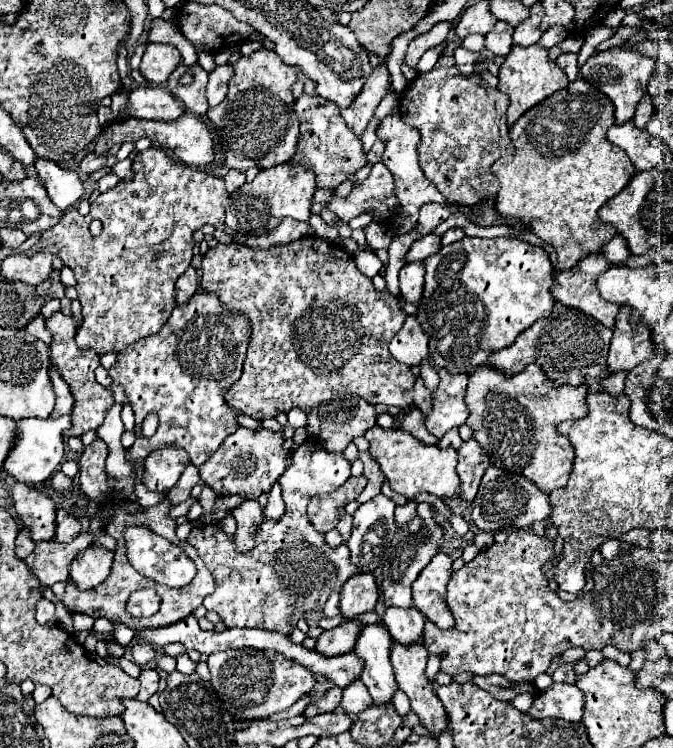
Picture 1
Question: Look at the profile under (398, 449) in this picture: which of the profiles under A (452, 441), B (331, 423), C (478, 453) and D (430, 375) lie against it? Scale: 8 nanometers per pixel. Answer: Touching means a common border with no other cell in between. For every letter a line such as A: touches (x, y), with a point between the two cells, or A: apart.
A: touches (447, 447)
B: touches (368, 429)
C: touches (457, 473)
D: apart

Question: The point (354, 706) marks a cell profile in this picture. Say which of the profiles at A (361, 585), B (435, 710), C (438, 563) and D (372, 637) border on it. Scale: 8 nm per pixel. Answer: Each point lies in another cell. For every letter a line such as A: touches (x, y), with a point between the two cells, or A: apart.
A: apart
B: apart
C: apart
D: touches (367, 690)

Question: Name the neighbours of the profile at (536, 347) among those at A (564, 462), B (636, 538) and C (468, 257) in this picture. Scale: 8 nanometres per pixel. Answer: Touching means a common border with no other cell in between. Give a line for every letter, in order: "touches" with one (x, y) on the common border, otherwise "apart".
A: touches (542, 371)
B: apart
C: touches (520, 333)

